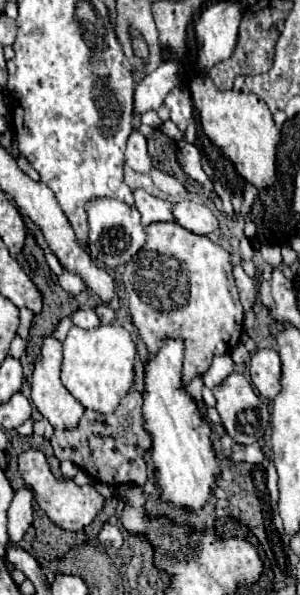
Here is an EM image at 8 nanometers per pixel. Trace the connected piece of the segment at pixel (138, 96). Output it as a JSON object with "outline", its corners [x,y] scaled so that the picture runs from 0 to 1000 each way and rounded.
{"outline":[[[550,103],[510,123],[490,123],[450,146],[443,193],[477,193],[483,187],[533,180],[563,153],[597,139],[590,123],[597,123],[590,103]]]}

